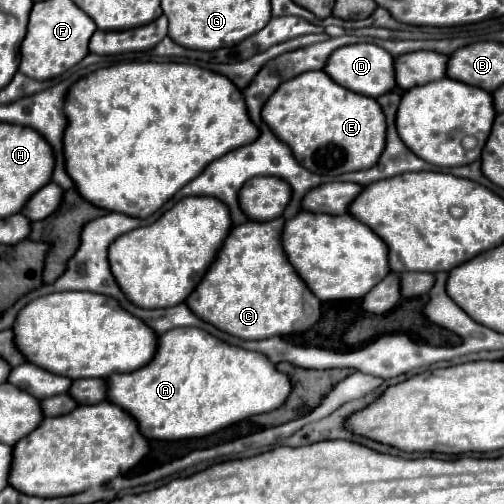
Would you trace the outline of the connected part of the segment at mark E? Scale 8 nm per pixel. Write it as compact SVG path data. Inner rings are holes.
M305 72L293 80L285 80L285 84L279 84L277 92L273 92L263 104L261 118L271 132L291 148L291 154L303 168L321 176L339 176L345 172L371 168L377 164L385 148L385 116L377 100L363 94L353 94L333 82L325 72Z

